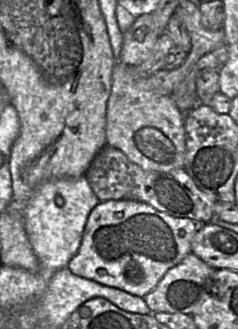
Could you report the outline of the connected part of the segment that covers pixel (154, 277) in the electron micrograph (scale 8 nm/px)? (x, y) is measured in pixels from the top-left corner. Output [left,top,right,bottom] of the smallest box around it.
[68,201,199,297]

